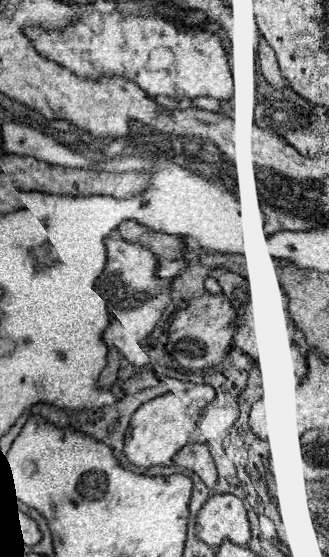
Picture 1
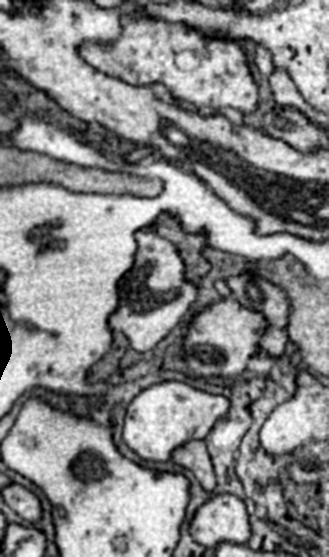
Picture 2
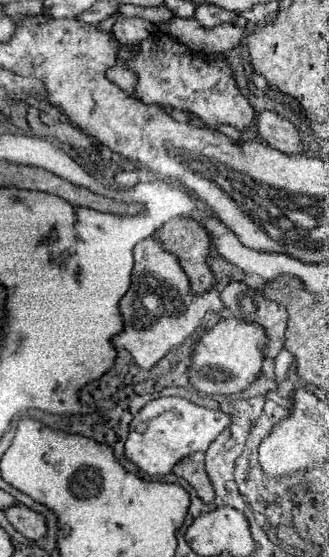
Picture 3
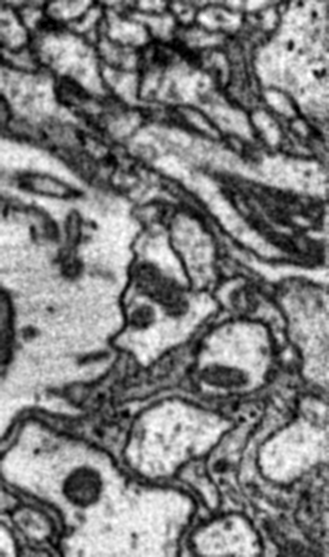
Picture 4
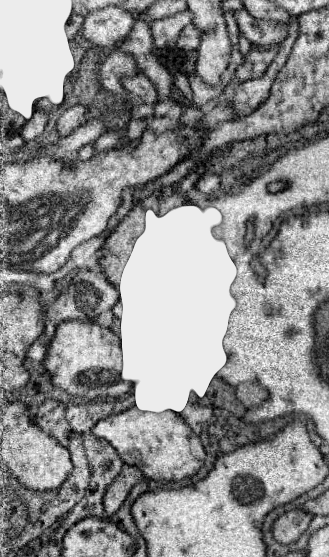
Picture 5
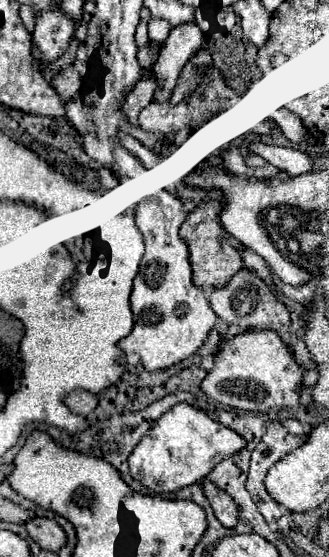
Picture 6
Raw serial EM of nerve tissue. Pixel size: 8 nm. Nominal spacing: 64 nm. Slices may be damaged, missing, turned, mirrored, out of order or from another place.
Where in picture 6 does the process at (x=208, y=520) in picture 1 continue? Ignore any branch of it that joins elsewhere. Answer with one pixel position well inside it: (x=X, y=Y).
(x=250, y=554)

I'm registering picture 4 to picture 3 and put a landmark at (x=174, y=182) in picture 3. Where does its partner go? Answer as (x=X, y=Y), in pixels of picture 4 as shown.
(x=175, y=183)

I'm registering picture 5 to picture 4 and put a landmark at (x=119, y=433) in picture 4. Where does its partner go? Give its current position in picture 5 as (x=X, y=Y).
(x=209, y=433)

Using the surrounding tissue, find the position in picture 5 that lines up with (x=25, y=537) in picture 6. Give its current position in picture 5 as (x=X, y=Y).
(x=306, y=533)

